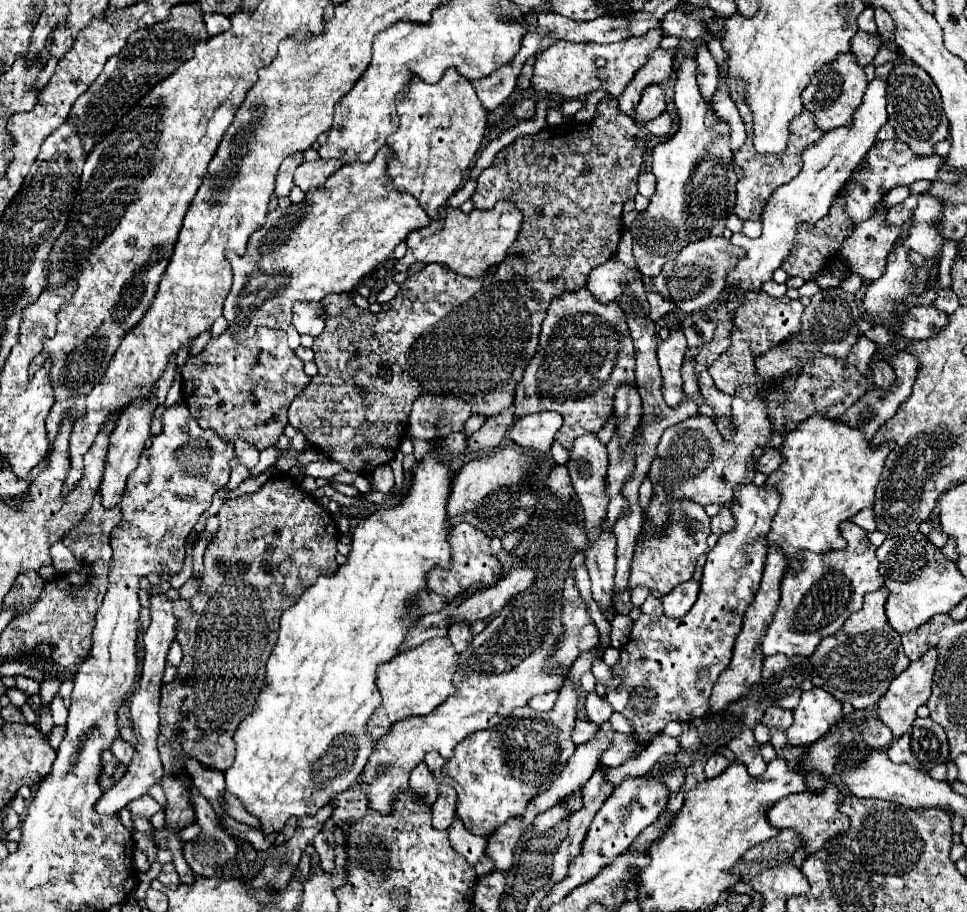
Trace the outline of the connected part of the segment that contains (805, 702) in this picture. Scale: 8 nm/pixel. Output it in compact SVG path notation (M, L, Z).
M822 687L804 691L798 707L794 709L794 723L786 731L788 743L808 747L826 735L838 719L842 719L842 703Z

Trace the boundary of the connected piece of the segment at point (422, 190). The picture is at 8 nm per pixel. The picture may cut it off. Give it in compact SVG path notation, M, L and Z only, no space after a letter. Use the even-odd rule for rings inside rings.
M448 69L434 85L412 77L406 91L396 95L396 105L400 127L386 143L396 153L388 167L392 183L398 191L416 195L426 213L436 219L440 205L460 189L468 173L488 129L488 111L480 103L472 83L456 69Z

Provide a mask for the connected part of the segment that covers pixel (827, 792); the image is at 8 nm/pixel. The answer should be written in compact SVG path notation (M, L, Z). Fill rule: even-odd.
M828 783L822 791L806 791L806 793L790 795L788 799L782 799L780 803L776 803L776 807L772 807L772 811L768 811L768 819L778 829L786 829L786 827L796 829L804 839L806 853L814 853L814 851L820 851L828 839L844 835L844 831L850 827L848 815L840 811L842 799L846 799L846 795L838 789L838 785Z

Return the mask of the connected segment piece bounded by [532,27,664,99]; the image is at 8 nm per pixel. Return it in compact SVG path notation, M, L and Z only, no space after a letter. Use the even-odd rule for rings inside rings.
M650 29L642 37L628 37L620 43L600 45L600 43L570 43L558 41L548 47L534 65L532 87L542 93L558 93L564 99L584 97L596 89L608 89L612 97L620 97L626 85L632 81L636 71L648 61L648 53L654 51L662 41L662 29Z

